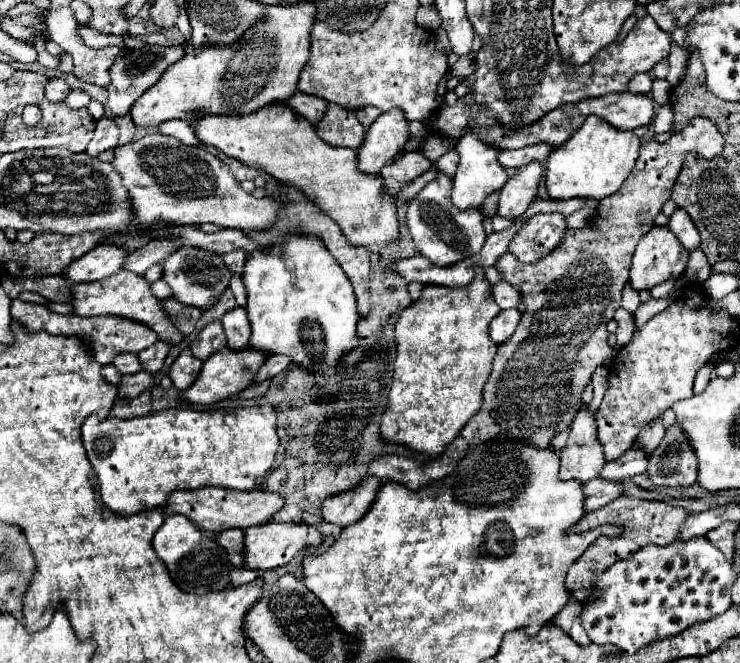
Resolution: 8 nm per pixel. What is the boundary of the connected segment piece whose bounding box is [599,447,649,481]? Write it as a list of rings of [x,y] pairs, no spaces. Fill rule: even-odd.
[[[629,449],[623,457],[619,457],[617,461],[613,463],[607,463],[599,477],[607,479],[607,481],[623,481],[623,479],[629,479],[633,475],[639,475],[639,473],[645,473],[647,469],[647,461],[649,457],[641,451],[641,449]]]

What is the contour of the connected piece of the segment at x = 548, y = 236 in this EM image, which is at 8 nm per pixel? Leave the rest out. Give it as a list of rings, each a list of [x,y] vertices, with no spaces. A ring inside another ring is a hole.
[[[537,213],[517,231],[509,243],[509,253],[523,263],[535,263],[561,245],[565,231],[565,219],[559,213]]]

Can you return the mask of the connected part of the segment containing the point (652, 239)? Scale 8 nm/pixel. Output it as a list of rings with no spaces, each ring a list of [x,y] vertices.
[[[653,227],[637,245],[635,255],[633,255],[633,265],[629,271],[629,283],[635,291],[645,291],[645,289],[653,289],[655,285],[667,281],[667,279],[675,279],[679,275],[683,275],[685,267],[687,267],[687,259],[689,253],[683,249],[683,245],[677,241],[677,237],[669,231],[669,227]]]

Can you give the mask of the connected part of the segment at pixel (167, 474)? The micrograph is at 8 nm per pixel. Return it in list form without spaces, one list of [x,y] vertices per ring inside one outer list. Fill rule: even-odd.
[[[271,405],[219,409],[219,411],[193,411],[193,409],[165,409],[145,417],[117,419],[107,417],[99,421],[95,415],[87,417],[81,427],[83,447],[97,475],[97,489],[101,501],[119,515],[131,515],[147,509],[165,507],[169,493],[179,489],[201,489],[207,485],[227,489],[257,489],[263,485],[267,471],[273,469],[275,453],[279,447],[277,437],[277,411]]]

